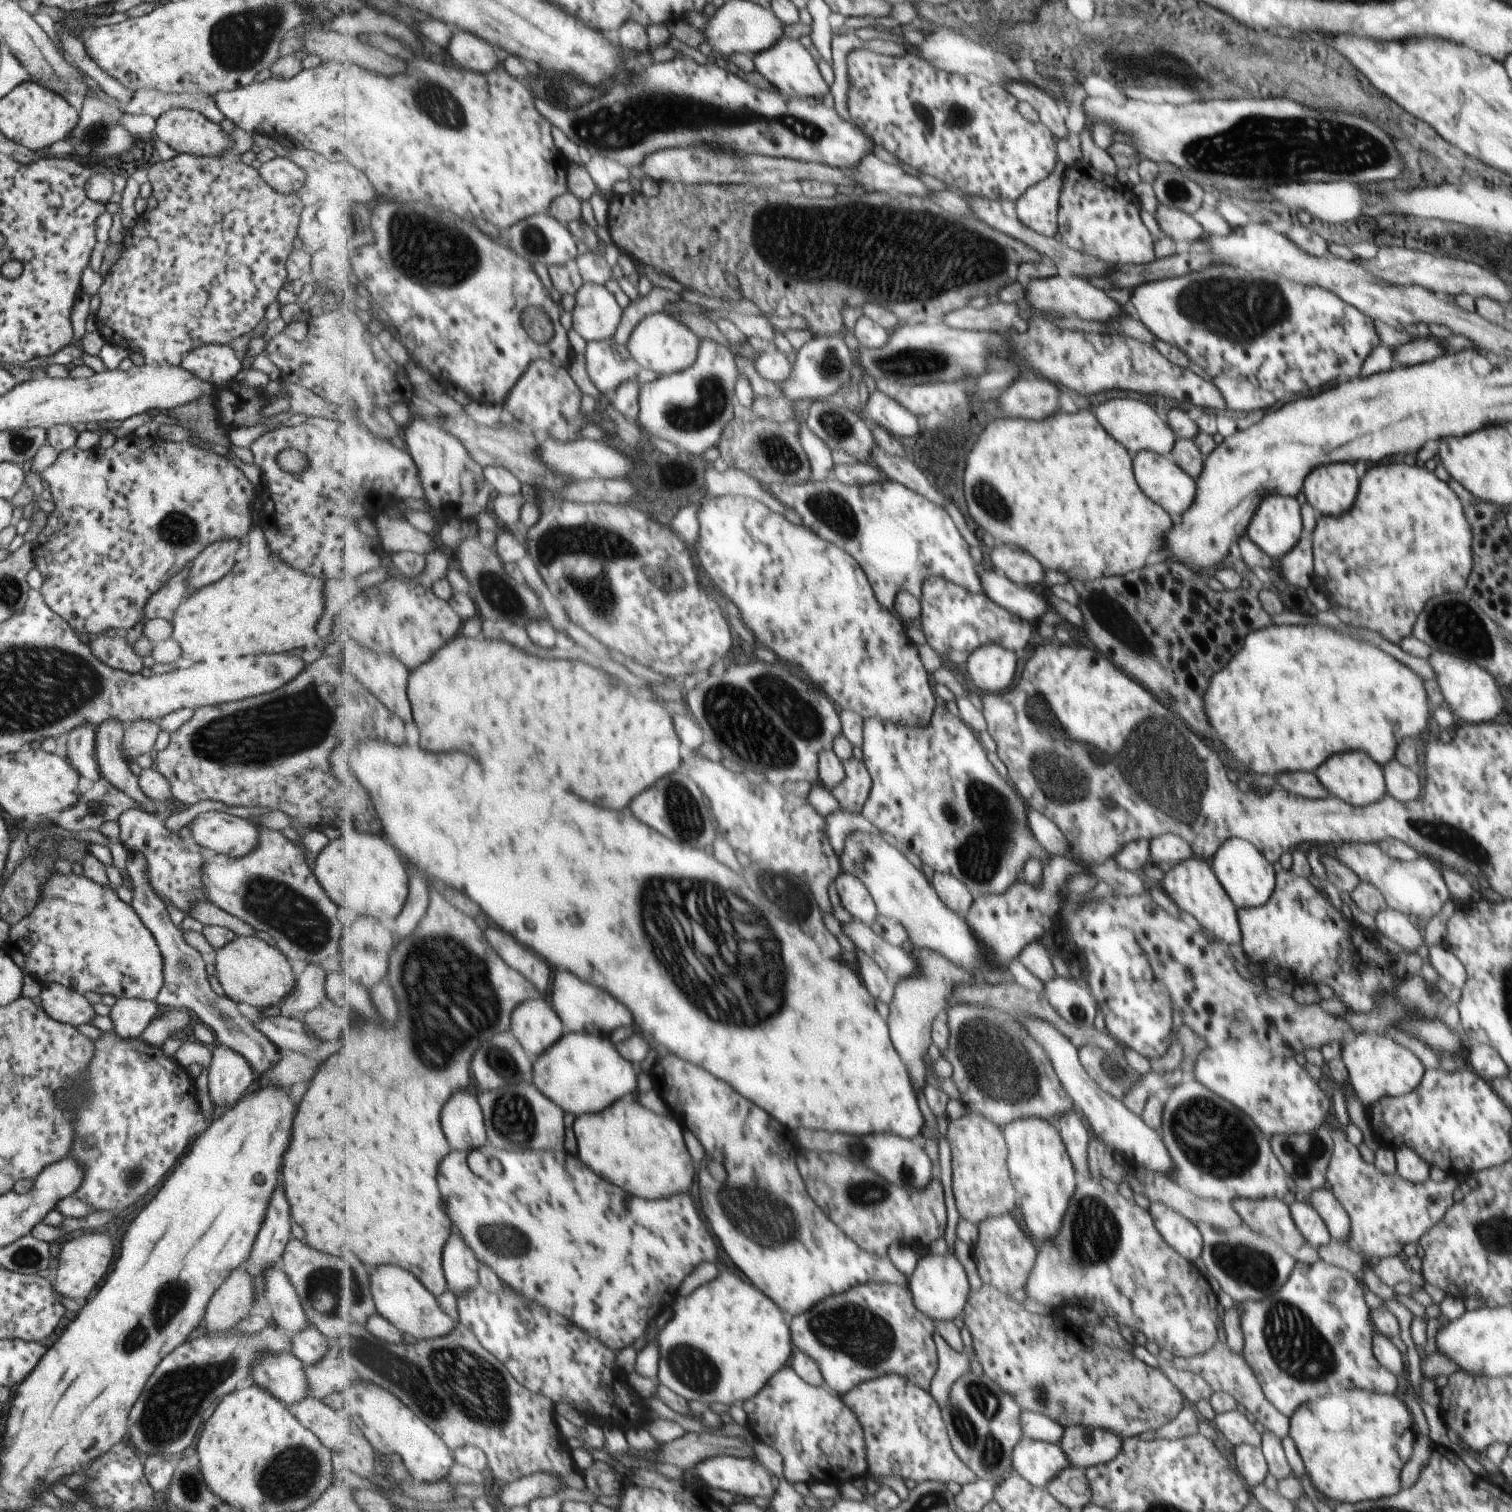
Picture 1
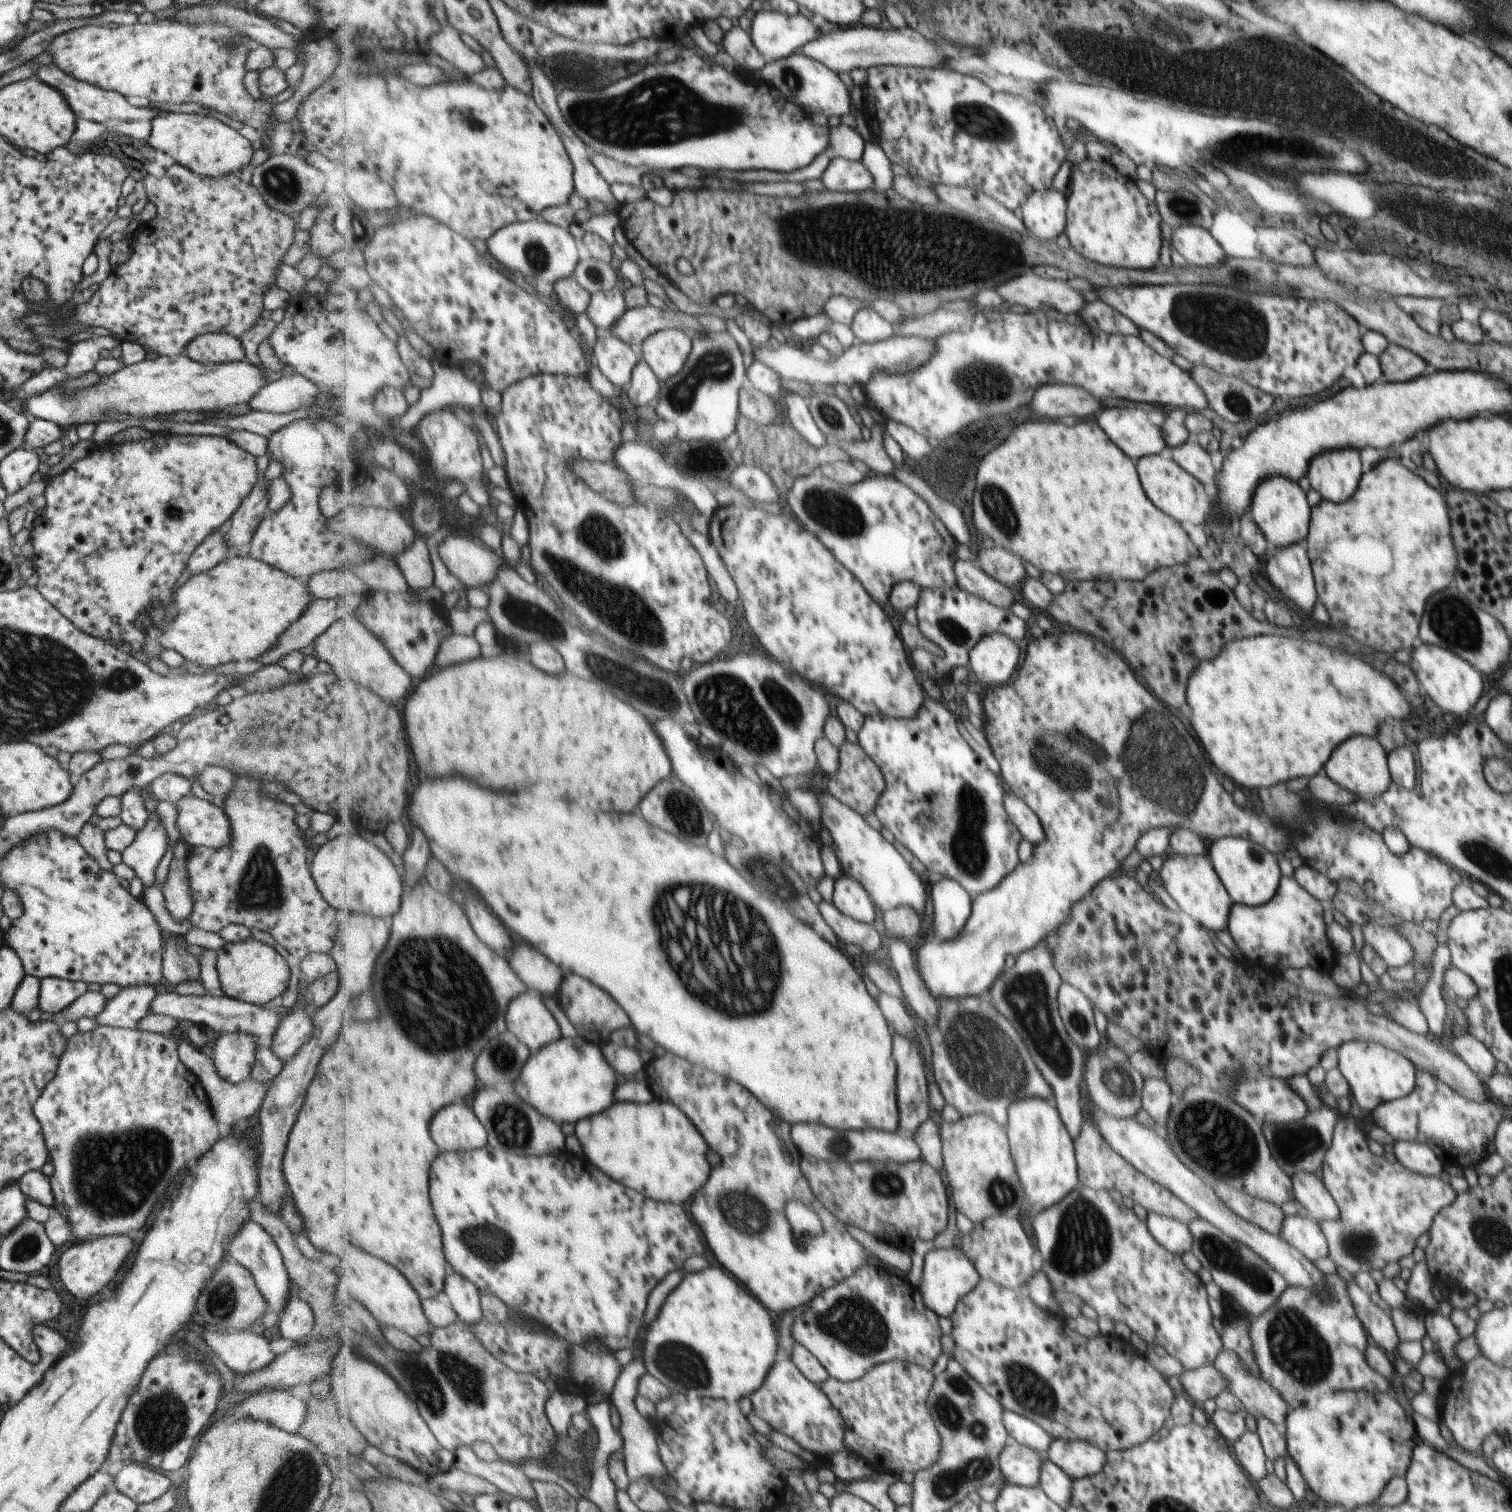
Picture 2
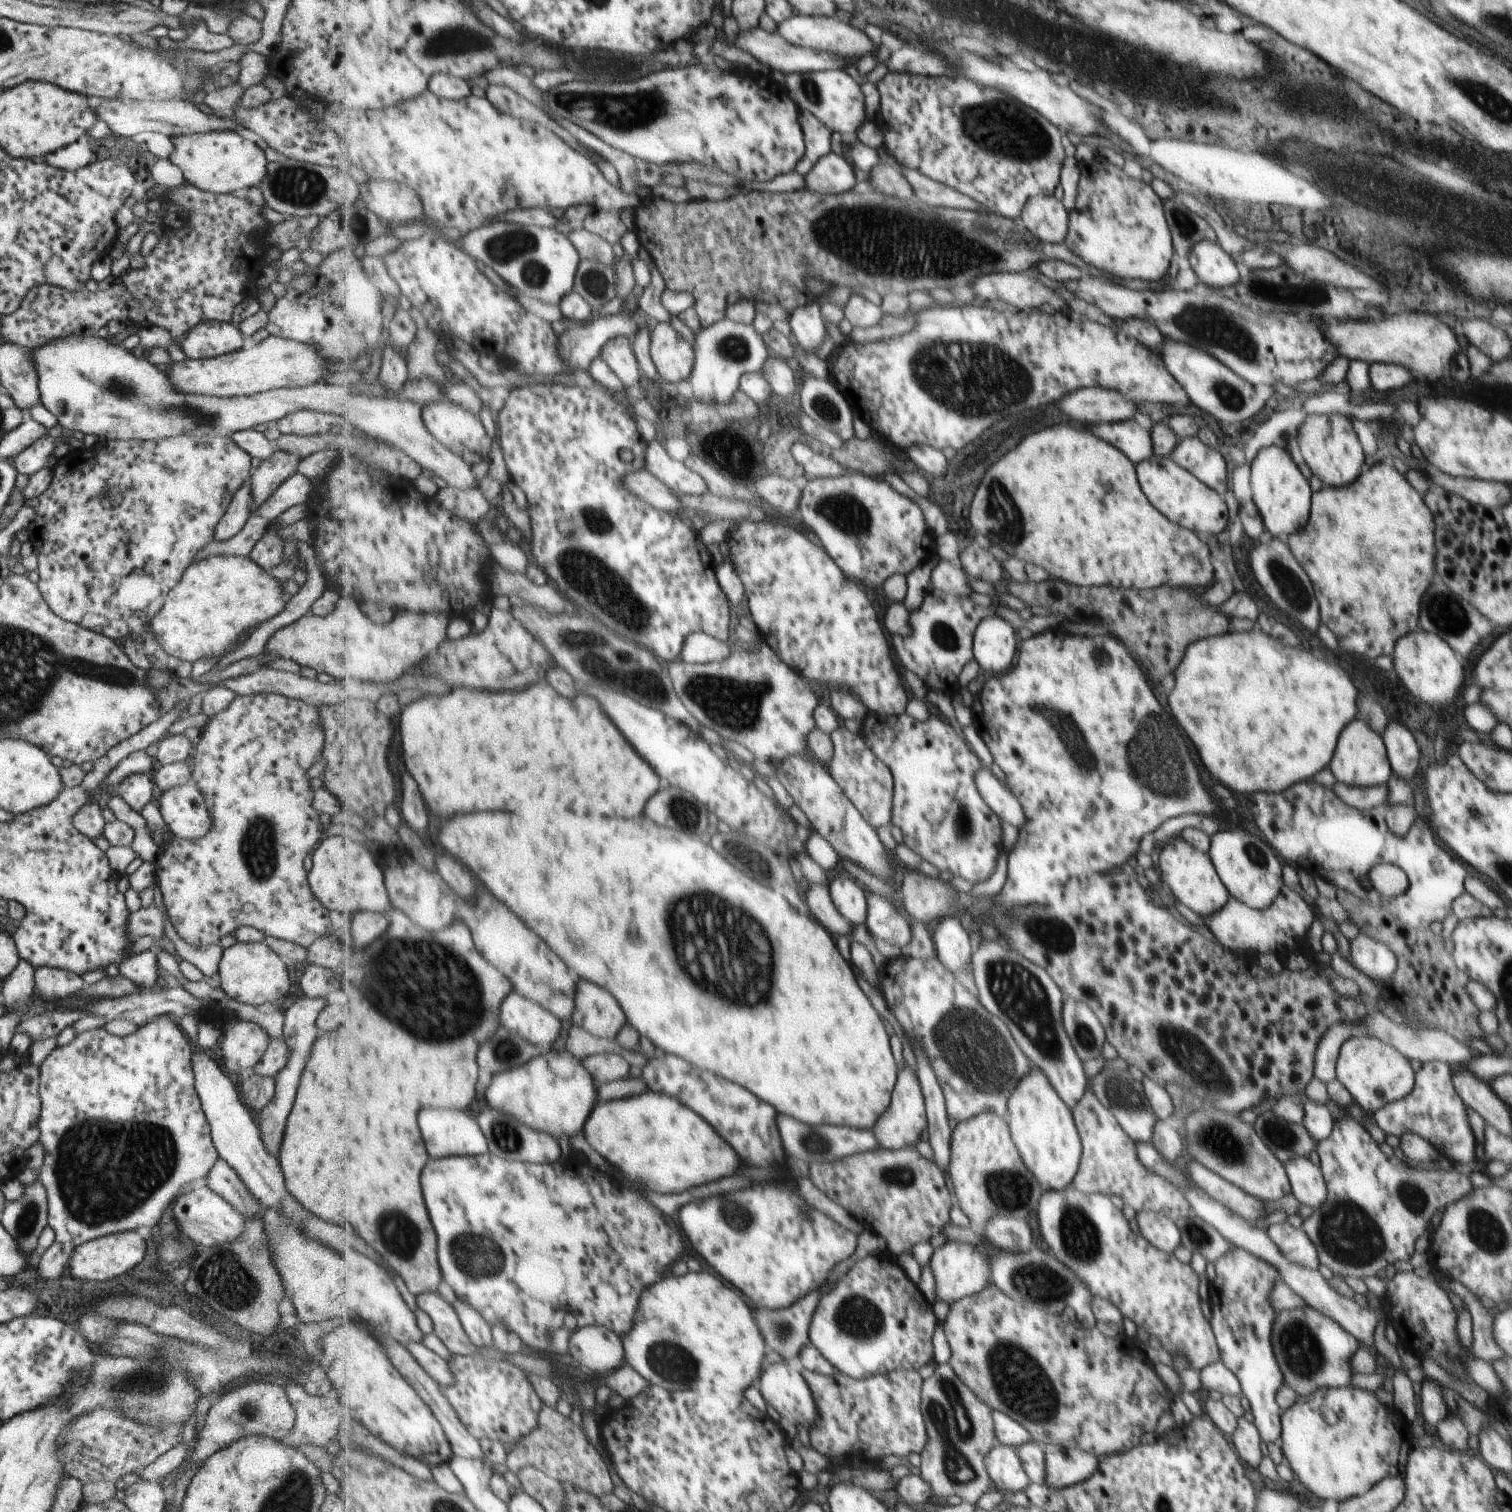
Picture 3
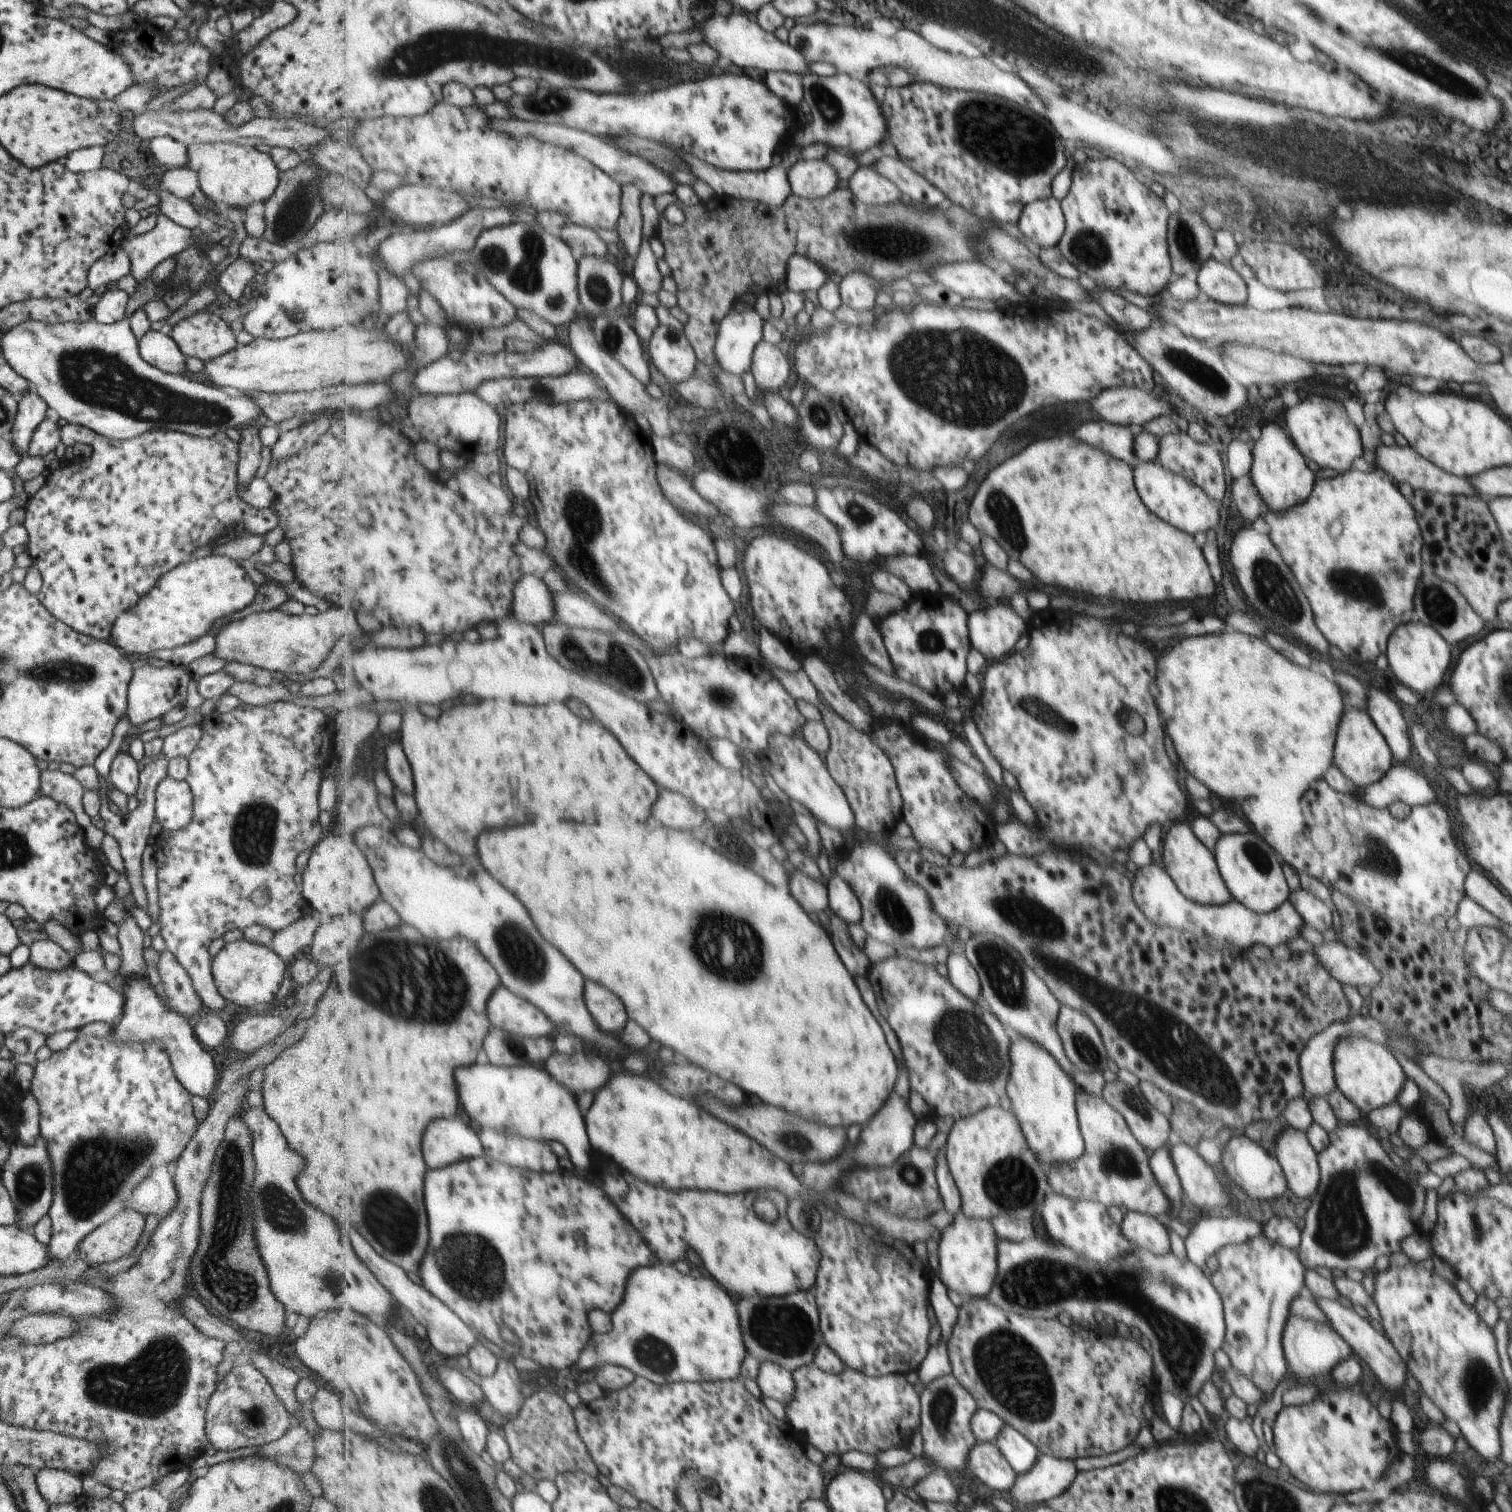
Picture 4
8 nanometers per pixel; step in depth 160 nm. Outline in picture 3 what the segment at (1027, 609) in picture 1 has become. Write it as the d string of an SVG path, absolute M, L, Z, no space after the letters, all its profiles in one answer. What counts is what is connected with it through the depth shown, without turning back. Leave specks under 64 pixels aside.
M940 559L931 571L930 588L942 593L968 597L972 591L967 584L967 576L963 566Z

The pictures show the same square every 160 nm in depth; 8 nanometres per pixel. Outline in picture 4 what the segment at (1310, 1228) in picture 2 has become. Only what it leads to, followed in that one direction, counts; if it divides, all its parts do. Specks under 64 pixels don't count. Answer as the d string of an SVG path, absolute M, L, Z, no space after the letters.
M1261 1234L1241 1244L1222 1246L1215 1254L1218 1265L1211 1273L1210 1280L1223 1301L1226 1326L1223 1347L1220 1349L1228 1353L1231 1366L1239 1374L1252 1380L1266 1394L1267 1399L1275 1386L1288 1374L1289 1368L1284 1359L1281 1337L1283 1327L1290 1315L1291 1301L1304 1292L1303 1275L1307 1269L1297 1258L1296 1250L1292 1251L1270 1243Z

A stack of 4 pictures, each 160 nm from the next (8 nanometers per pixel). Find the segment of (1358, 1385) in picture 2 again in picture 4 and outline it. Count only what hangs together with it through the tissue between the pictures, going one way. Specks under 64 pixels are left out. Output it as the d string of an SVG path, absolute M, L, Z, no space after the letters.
M1289 1315L1283 1327L1281 1337L1284 1359L1289 1368L1288 1374L1295 1376L1300 1382L1320 1383L1321 1376L1330 1374L1337 1363L1343 1362L1352 1354L1352 1348L1329 1325Z

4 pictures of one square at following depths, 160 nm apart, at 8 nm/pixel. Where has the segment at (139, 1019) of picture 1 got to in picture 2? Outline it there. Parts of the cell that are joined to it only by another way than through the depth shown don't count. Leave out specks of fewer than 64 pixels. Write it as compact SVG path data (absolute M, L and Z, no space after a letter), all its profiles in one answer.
M133 985L121 987L117 994L107 1001L103 1010L101 1010L97 1016L94 1016L95 1022L98 1026L135 1029L137 1021L149 1014L148 1006L155 995L153 985Z

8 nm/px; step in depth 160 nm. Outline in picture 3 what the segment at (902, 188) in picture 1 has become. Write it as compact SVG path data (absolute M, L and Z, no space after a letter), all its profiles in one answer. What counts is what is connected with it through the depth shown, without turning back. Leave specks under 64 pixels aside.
M834 153L822 156L804 177L809 190L824 195L850 191L857 182L851 163L844 156Z

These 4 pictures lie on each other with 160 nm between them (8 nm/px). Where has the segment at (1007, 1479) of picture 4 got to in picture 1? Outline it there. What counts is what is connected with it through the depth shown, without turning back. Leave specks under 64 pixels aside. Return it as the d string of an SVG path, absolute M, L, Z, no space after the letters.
M1023 1437L1012 1450L1011 1471L1035 1487L1045 1487L1071 1462L1059 1444Z

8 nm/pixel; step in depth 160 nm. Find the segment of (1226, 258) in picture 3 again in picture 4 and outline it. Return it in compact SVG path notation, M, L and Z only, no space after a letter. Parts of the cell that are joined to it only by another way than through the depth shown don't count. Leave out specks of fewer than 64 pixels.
M1207 259L1196 272L1194 279L1198 290L1222 305L1245 305L1245 283L1233 269L1225 264Z

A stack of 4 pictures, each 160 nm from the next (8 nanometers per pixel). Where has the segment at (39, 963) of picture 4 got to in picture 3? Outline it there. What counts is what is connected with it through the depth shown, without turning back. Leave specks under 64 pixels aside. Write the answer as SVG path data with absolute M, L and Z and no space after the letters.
M45 965L34 968L33 978L34 994L43 1004L54 1004L57 999L75 995L85 987L78 974Z

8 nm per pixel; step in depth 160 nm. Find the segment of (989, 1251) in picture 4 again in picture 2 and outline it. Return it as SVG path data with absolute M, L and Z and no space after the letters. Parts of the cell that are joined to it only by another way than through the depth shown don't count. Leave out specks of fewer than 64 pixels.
M960 1246L950 1249L935 1249L926 1256L924 1273L919 1285L924 1301L947 1323L956 1310L956 1304L971 1291L984 1284L976 1264L965 1254Z

